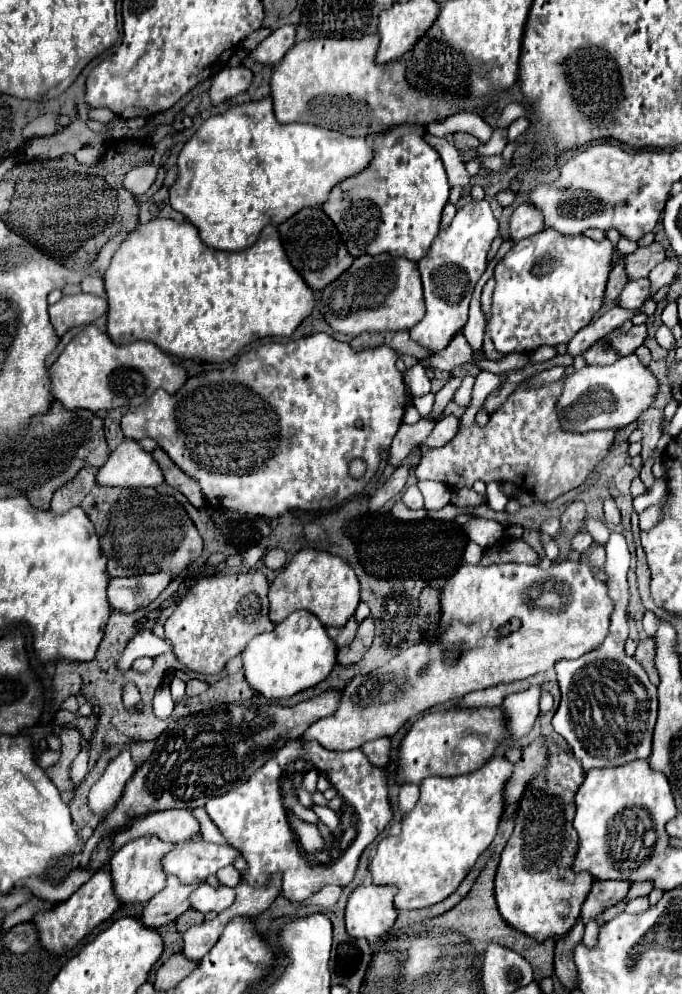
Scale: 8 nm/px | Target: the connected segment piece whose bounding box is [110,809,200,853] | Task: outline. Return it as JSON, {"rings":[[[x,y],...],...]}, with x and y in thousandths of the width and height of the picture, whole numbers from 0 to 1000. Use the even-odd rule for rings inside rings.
{"rings":[[[249,814],[238,818],[217,818],[208,822],[208,826],[196,826],[196,830],[167,838],[161,858],[173,856],[188,846],[205,844],[205,842],[232,842],[246,848],[273,846],[293,838],[290,824],[276,814]]]}

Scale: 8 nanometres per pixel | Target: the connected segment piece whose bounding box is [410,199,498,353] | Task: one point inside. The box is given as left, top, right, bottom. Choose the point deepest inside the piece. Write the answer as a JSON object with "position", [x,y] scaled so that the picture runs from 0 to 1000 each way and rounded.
{"position":[670,261]}

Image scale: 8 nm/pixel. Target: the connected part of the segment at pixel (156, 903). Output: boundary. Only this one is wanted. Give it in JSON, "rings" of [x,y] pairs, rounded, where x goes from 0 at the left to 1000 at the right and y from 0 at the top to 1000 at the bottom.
{"rings":[[[246,882],[243,892],[214,908],[205,923],[208,929],[220,935],[249,931],[279,912],[276,902],[284,894],[287,890],[267,890],[258,882]]]}

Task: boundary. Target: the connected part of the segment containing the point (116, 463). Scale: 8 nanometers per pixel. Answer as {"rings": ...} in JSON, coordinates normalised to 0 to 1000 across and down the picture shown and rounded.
{"rings":[[[182,444],[161,456],[158,464],[144,472],[141,486],[152,490],[232,490],[240,486],[238,474],[199,444]]]}

